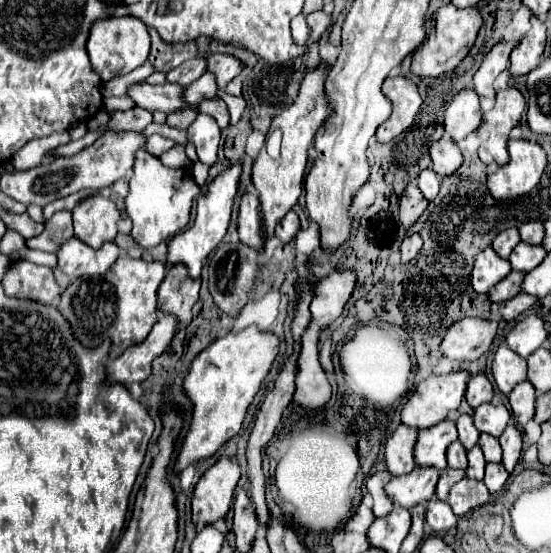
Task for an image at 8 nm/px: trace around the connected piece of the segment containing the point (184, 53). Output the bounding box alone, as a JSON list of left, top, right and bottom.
[149,29,199,73]

